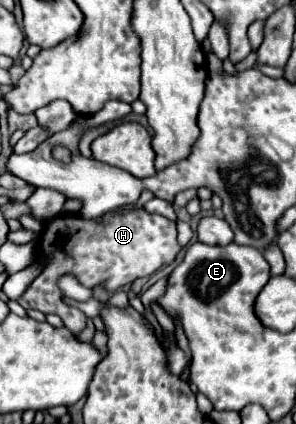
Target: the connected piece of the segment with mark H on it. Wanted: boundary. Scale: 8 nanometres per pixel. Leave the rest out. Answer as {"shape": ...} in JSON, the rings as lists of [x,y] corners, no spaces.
{"shape":[[[124,211],[123,214],[104,215],[102,221],[86,221],[76,215],[62,215],[48,221],[46,231],[42,233],[40,253],[46,261],[44,271],[32,281],[30,293],[24,293],[17,302],[24,309],[38,309],[42,313],[56,313],[64,325],[78,335],[86,325],[86,315],[74,307],[66,307],[62,303],[62,293],[56,285],[62,273],[72,273],[84,287],[94,287],[104,283],[108,289],[118,289],[122,285],[130,285],[134,279],[154,273],[158,267],[168,265],[180,251],[176,243],[176,223],[162,217],[138,211]]]}

